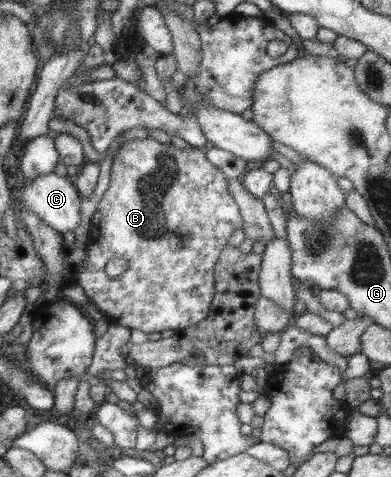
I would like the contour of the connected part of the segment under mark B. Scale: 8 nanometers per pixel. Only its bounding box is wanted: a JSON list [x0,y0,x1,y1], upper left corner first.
[76,137,242,334]

